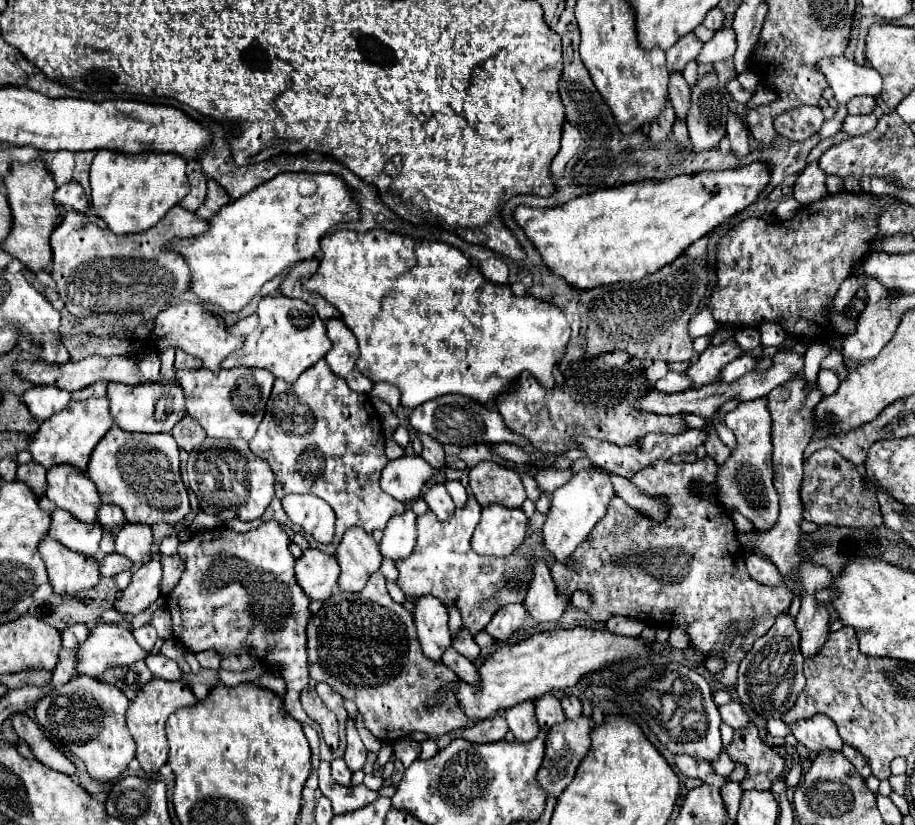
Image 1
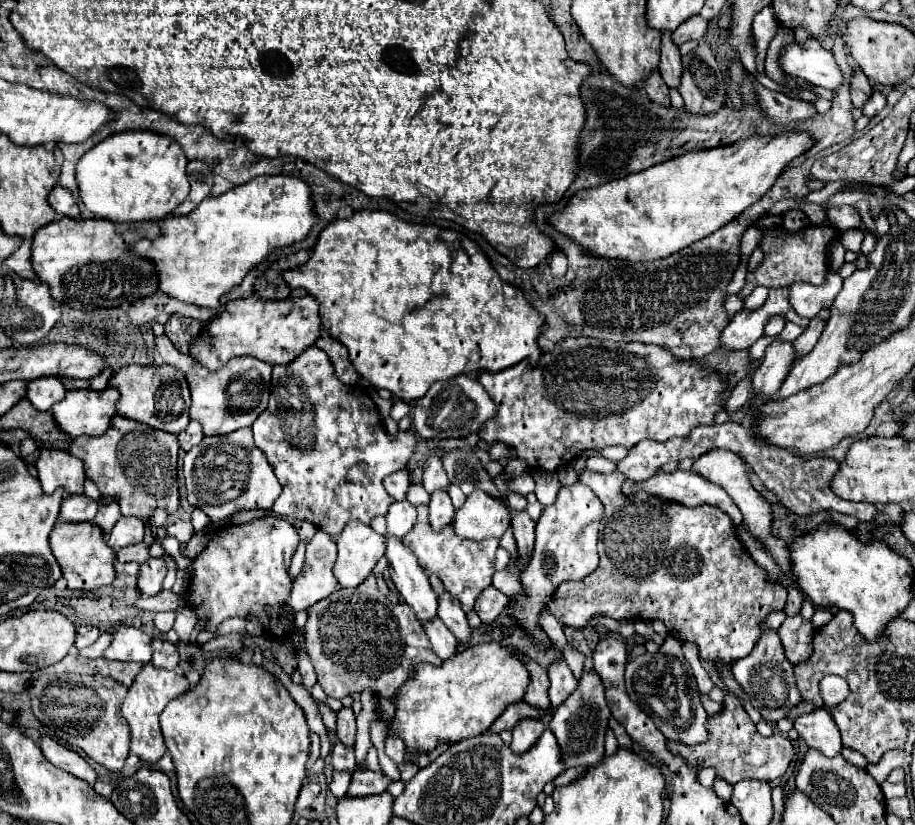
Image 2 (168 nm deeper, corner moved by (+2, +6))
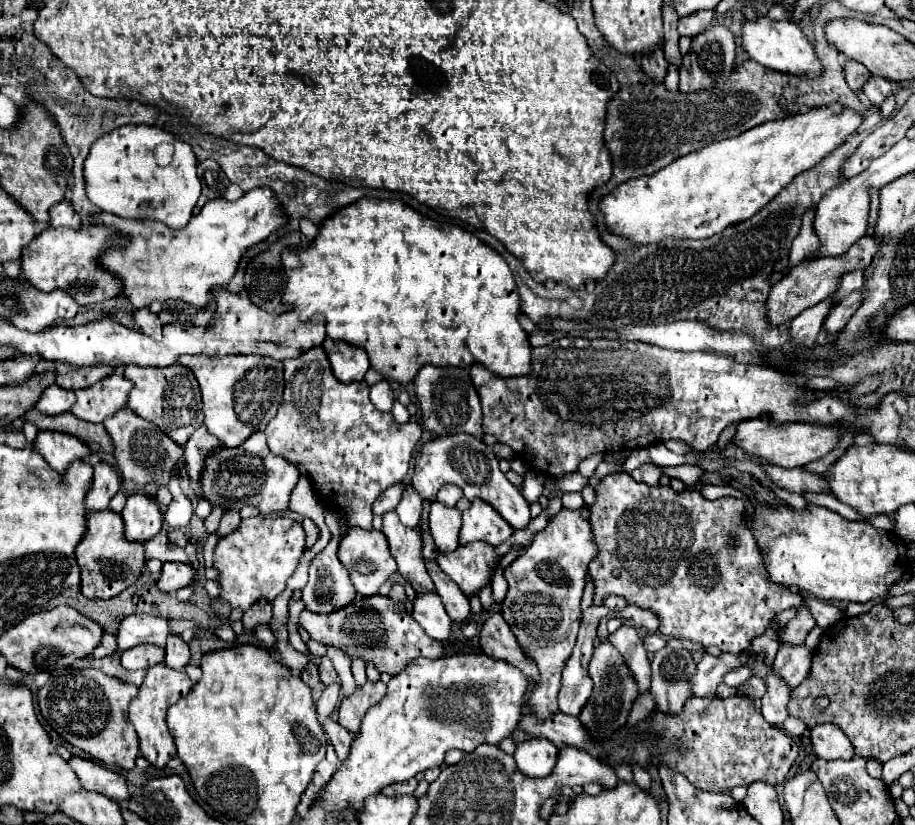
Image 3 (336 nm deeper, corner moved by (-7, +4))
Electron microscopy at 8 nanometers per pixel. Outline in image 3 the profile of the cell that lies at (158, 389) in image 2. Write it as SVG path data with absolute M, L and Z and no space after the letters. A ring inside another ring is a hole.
M130 364L128 368L124 368L124 376L134 384L128 398L128 408L140 418L164 428L164 432L168 432L168 436L172 436L176 444L184 446L194 430L202 426L204 414L200 408L200 388L190 368L180 364L166 368L142 368Z

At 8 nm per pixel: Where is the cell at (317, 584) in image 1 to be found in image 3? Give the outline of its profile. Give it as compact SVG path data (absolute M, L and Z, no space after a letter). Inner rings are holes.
M334 512L326 514L326 526L330 528L332 538L330 538L328 546L312 560L312 564L310 564L310 580L308 580L308 584L304 586L304 590L302 590L302 600L304 600L304 604L306 604L306 610L318 612L318 614L328 614L328 612L340 610L342 606L350 604L350 602L356 598L356 590L352 588L348 570L346 570L344 564L338 560L338 544L340 544L340 540L342 540L342 536L340 536L338 518L336 518Z

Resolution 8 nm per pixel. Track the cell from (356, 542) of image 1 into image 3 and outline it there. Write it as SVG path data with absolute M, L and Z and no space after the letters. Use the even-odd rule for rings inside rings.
M350 528L342 536L338 556L340 556L340 562L348 568L350 580L352 580L356 592L362 596L376 594L378 588L384 584L384 580L396 572L396 562L392 560L390 552L388 552L388 540L384 540L384 534L380 530Z

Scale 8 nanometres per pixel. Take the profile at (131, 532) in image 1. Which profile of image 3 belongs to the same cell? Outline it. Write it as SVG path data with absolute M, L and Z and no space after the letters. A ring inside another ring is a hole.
M130 494L120 514L124 520L124 536L130 542L148 542L162 528L158 502L144 494Z

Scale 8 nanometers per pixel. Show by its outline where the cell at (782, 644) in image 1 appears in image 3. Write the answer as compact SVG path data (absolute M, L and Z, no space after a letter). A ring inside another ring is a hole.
M748 654L748 664L752 676L764 680L766 694L762 696L762 716L772 726L782 726L788 718L788 702L790 702L790 688L784 678L774 672L772 666L766 664L766 658L756 658L756 654Z

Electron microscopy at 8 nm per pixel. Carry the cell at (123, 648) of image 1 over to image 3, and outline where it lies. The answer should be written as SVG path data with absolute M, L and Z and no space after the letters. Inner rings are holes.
M140 644L122 652L122 666L126 670L148 670L164 662L164 648L156 644Z

